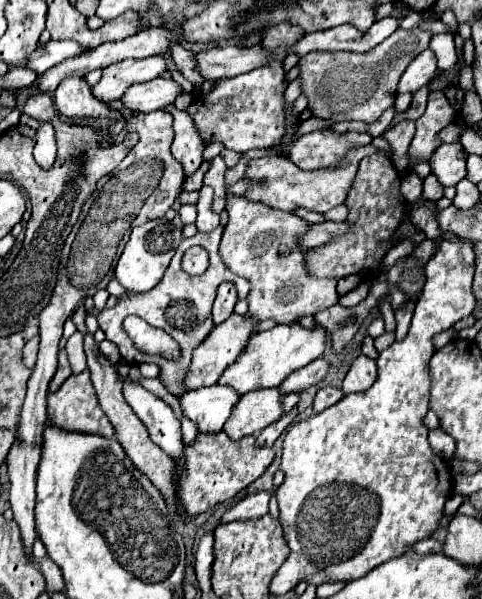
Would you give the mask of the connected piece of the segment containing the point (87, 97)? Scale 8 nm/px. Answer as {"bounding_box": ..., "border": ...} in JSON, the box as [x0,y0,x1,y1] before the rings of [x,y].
{"bounding_box":[54,78,124,120],"border":[[[66,78],[60,82],[60,86],[54,92],[54,104],[58,112],[66,118],[112,118],[112,120],[124,120],[122,112],[110,108],[104,102],[98,102],[90,86],[82,78]]]}

